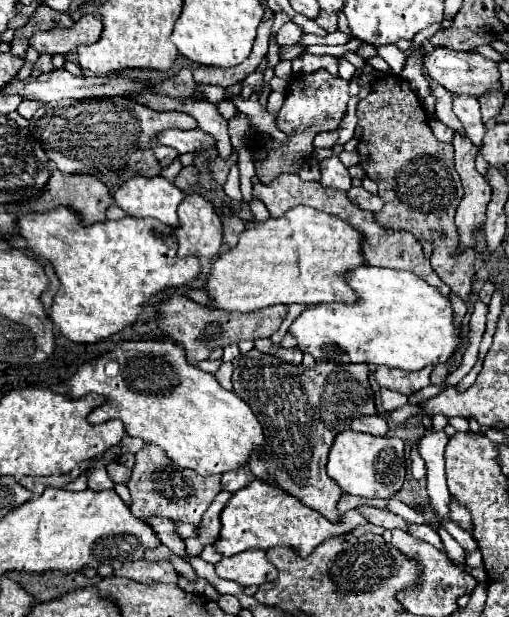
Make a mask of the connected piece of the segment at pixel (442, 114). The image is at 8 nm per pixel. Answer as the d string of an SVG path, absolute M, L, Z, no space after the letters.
M427 77L429 79L429 83L431 83L431 87L433 87L433 91L435 91L435 95L437 95L437 117L447 125L447 127L451 127L455 133L459 133L459 135L463 135L465 137L465 131L463 131L463 127L461 127L461 121L453 115L453 111L451 111L451 103L453 103L453 95L451 93L447 93L439 83L435 83L431 77Z

